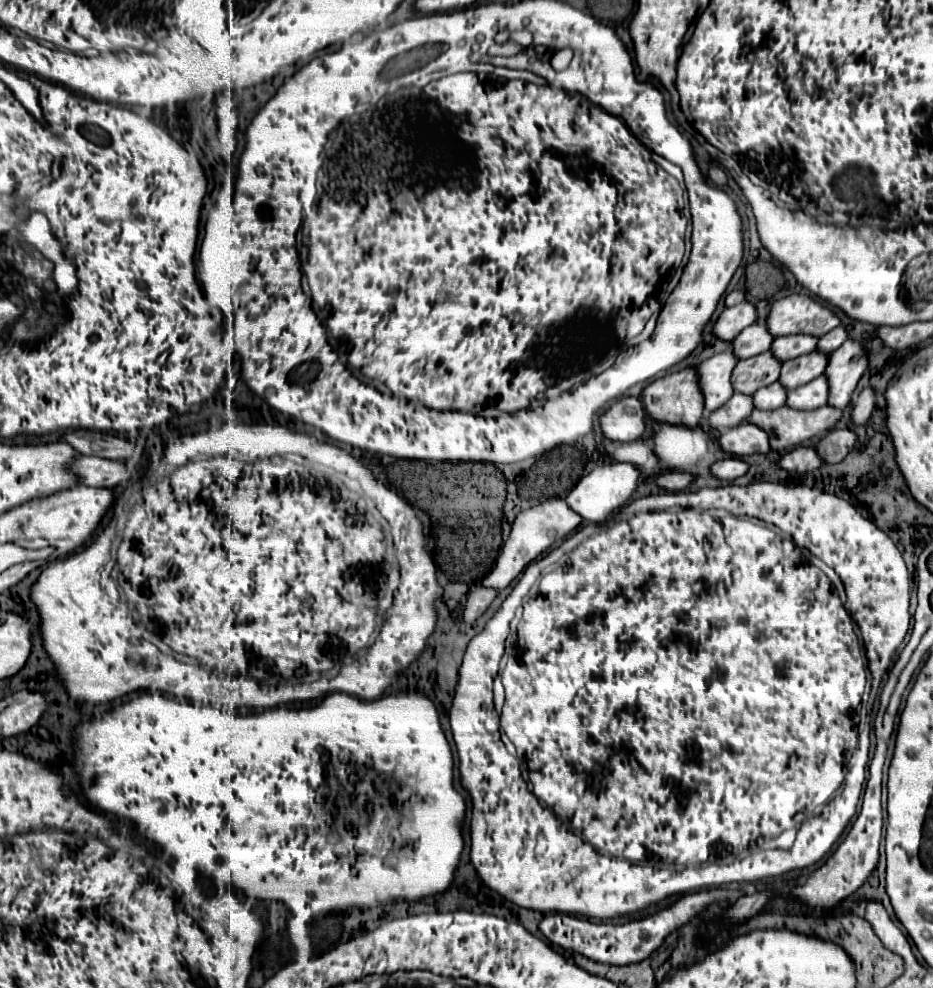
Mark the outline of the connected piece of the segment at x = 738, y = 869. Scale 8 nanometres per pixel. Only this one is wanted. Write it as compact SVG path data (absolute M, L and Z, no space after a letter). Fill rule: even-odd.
M753 480L753 481L752 481L752 482L751 482L751 483L749 483L749 484L748 484L748 485L746 485L746 487L736 487L736 485L728 485L728 487L716 487L716 488L708 488L708 487L704 487L704 488L700 488L700 489L698 489L698 490L696 490L696 491L686 491L686 490L682 490L682 491L677 491L677 492L671 492L671 493L667 493L667 492L660 492L660 493L658 493L658 494L654 494L654 495L649 495L649 496L647 496L647 497L644 497L644 498L639 498L639 499L636 499L636 500L634 500L634 501L632 501L632 503L630 503L630 504L628 504L628 505L627 505L627 507L626 507L626 513L628 513L628 519L618 519L618 521L612 521L612 519L611 519L611 518L610 518L610 523L606 523L606 524L604 524L604 523L599 523L599 524L590 524L590 525L586 525L586 526L583 526L583 527L581 527L581 528L580 528L580 529L579 529L579 530L578 530L578 532L575 532L575 533L574 533L574 534L572 534L572 535L571 535L571 536L569 536L569 537L568 537L568 538L567 538L567 539L566 539L566 540L565 540L565 541L564 541L564 542L563 542L563 543L562 543L562 544L561 544L561 545L559 545L559 546L558 546L558 547L555 547L555 548L554 548L554 549L552 549L552 550L551 550L551 551L550 551L550 552L549 552L549 553L548 553L548 555L546 555L546 556L547 556L547 557L546 557L546 556L545 556L545 557L543 557L543 558L542 558L542 559L540 559L540 560L538 560L538 561L535 561L535 562L532 562L532 563L530 563L530 564L529 564L529 565L528 565L528 566L527 566L527 568L526 568L526 569L525 569L525 571L524 571L524 572L523 572L523 574L522 574L522 579L520 579L520 581L518 581L518 583L516 583L516 587L514 587L514 589L512 589L512 593L510 593L510 595L508 595L508 597L506 597L506 601L504 601L504 603L502 603L502 605L500 605L500 609L498 609L498 611L496 611L496 613L494 613L494 617L492 617L492 619L490 619L490 621L488 621L488 623L486 623L486 625L484 625L484 629L482 629L482 631L480 631L480 633L478 633L478 635L474 635L474 637L472 637L472 641L470 641L470 643L468 643L468 649L466 649L466 655L464 655L464 661L462 661L462 667L460 667L460 681L458 681L458 685L456 685L456 693L454 693L454 701L452 701L452 709L450 709L450 725L452 725L452 733L454 733L454 743L456 743L456 749L458 749L458 757L460 757L460 777L462 777L462 785L464 785L464 787L466 787L466 789L468 789L468 791L470 791L470 795L472 795L472 805L474 805L474 807L472 807L472 821L470 821L470 839L472 839L472 847L470 847L470 861L472 861L472 865L474 865L474 869L476 869L476 873L478 873L478 875L480 875L480 877L482 877L482 881L484 881L484 883L486 883L486 885L488 885L488 887L490 887L490 889L494 889L494 891L498 891L498 893L500 893L500 895L504 895L504 897L506 897L506 899L508 899L508 901L512 901L512 903L516 903L516 905L520 905L520 907L526 907L526 909L540 909L540 911L542 911L542 909L546 909L546 911L562 911L562 913L568 913L568 914L570 914L570 915L580 915L580 916L582 916L582 917L596 917L596 919L610 919L610 917L618 917L618 915L630 915L630 913L636 913L636 911L642 911L642 909L646 909L646 907L650 907L650 905L654 905L654 903L658 903L658 901L662 901L662 899L666 899L666 897L668 897L668 895L682 895L682 893L688 893L688 891L696 891L696 889L700 889L700 887L708 887L708 885L724 885L724 883L752 883L752 881L762 881L762 879L768 879L768 877L776 877L776 875L782 875L782 873L788 873L788 871L792 871L792 869L804 869L804 867L808 867L808 865L814 865L814 863L816 863L816 861L820 861L820 859L822 859L822 857L824 857L824 855L826 855L826 853L828 853L828 851L830 851L830 847L832 847L832 845L834 845L834 843L836 843L836 841L838 841L838 837L840 837L840 835L842 835L842 831L844 831L844 829L846 829L846 825L848 825L848 821L850 821L850 819L852 819L852 817L854 817L854 813L856 813L856 807L858 807L858 799L860 799L860 791L862 791L862 783L864 783L864 771L866 771L866 763L868 763L868 761L869 761L869 749L870 749L870 739L869 739L869 738L868 738L868 737L869 737L869 734L868 734L868 731L870 731L870 727L868 727L868 725L866 725L866 727L862 727L862 729L860 729L860 732L859 732L859 733L858 733L858 709L860 709L860 705L862 705L862 695L863 695L863 693L864 693L864 688L865 688L865 684L866 684L866 663L865 663L865 660L864 660L864 657L863 657L863 656L862 656L862 646L861 646L861 644L860 644L860 643L858 643L858 637L856 637L856 633L854 633L854 625L852 625L852 619L853 619L853 620L854 620L854 621L856 621L856 625L858 625L858 627L860 627L860 631L862 631L862 641L864 641L864 649L866 649L866 659L868 659L868 669L869 669L869 670L870 670L870 673L871 673L871 675L872 675L872 684L871 684L871 693L870 693L870 694L871 694L871 698L869 698L869 701L868 701L868 703L867 703L867 706L868 706L868 707L869 707L869 709L872 709L872 707L873 707L873 704L874 704L874 702L875 702L875 699L876 699L876 697L877 697L877 696L878 696L878 694L879 694L879 689L880 689L880 686L881 686L881 681L882 681L882 679L883 679L883 676L884 676L884 675L885 675L885 674L886 674L886 671L888 671L888 667L890 667L890 665L892 665L892 663L893 663L893 657L894 657L894 656L895 656L895 655L896 655L896 653L897 653L897 649L899 649L899 647L900 647L900 645L901 645L901 644L902 644L902 641L904 641L904 638L905 638L905 636L906 636L906 631L908 631L908 630L909 630L909 626L910 626L910 613L909 613L909 607L910 607L910 572L909 572L909 571L908 571L908 569L907 569L907 566L906 566L906 563L904 563L904 559L902 559L902 555L901 555L901 552L900 552L900 551L898 551L898 547L896 547L896 544L895 544L895 543L894 543L894 541L892 541L892 539L890 539L890 537L888 537L888 535L886 535L886 533L884 533L884 531L880 531L880 529L878 529L878 527L876 527L876 525L874 525L874 523L872 523L872 521L870 521L870 519L866 519L866 517L862 517L862 515L860 515L860 513L858 513L858 511L856 511L856 509L854 509L854 505L852 505L852 503L848 503L848 501L844 501L844 499L840 499L840 497L836 497L836 495L832 495L832 493L826 493L826 491L822 491L822 489L819 489L819 488L817 488L817 487L806 487L806 485L804 485L804 484L803 484L803 483L802 483L802 480L799 480L799 483L795 483L795 482L792 482L792 483L773 483L773 482L768 482L768 481L759 481L759 480ZM808 551L810 551L810 553L812 553L812 555L814 555L814 557L818 557L818 559L822 559L822 561L824 561L824 563L826 563L826 565L828 565L828 567L832 567L832 569L834 569L834 571L836 571L836 573L838 573L838 577L840 577L840 579L842 579L842 583L844 583L844 587L846 587L846 589L848 589L848 591L846 591L846 607L844 607L844 605L842 605L842 601L840 601L840 597L838 597L838 595L834 595L834 587L832 587L832 583L830 583L830 579L828 579L828 577L827 577L827 576L826 576L826 575L825 575L825 574L824 574L824 573L823 573L823 572L822 572L822 571L821 571L821 570L820 570L820 569L818 569L818 567L816 567L816 565L812 565L812 564L810 564L810 562L809 562L809 561L810 561L810 559L808 559L808 557L810 557L810 555L808 555ZM521 605L522 605L522 617L520 617L520 623L518 623L518 627L516 627L516 635L514 635L514 655L512 655L512 657L508 657L508 663L506 663L506 667L504 667L504 671L502 671L502 683L504 683L504 689L506 689L506 705L504 705L504 709L502 709L502 715L500 715L500 716L499 716L499 714L498 714L498 713L496 713L496 709L494 709L494 701L492 701L492 683L494 683L494 679L496 679L496 675L498 675L498 665L500 665L500 659L502 659L502 657L503 657L503 654L504 654L504 641L506 641L506 637L508 637L508 633L510 633L510 621L512 621L512 619L514 619L514 613L516 613L516 610L517 610L517 609L518 609L518 608L519 608L519 607L520 607L520 606L521 606ZM546 643L548 643L548 645L550 645L550 653L548 653L548 651L544 651L544 647L546 647ZM500 723L502 723L502 729L504 729L504 733L506 733L506 735L508 735L508 739L510 739L510 741L512 741L512 743L514 743L514 747L516 747L516 757L518 757L518 759L520 759L520 765L518 765L518 759L516 759L516 757L512 757L512 755L510 755L510 753L508 753L508 751L506 751L506 747L504 747L504 743L502 743L502 739L500 739ZM524 779L530 779L530 781L532 781L532 791L529 791L529 790L528 790L528 785L526 785L526 781L524 781ZM842 781L844 781L844 793L838 793L838 795L836 795L836 797L834 797L834 799L832 799L832 801L830 801L830 803L826 803L826 801L828 801L828 799L830 799L830 795L832 795L832 793L834 793L834 791L836 791L836 789L838 789L838 787L840 787L840 785L842 785ZM802 815L814 815L814 817L806 817L806 819L804 819L804 821L802 821L802 823L800 823L800 827L798 827L798 833L796 833L796 841L794 841L794 845L792 845L792 847L790 847L790 849L786 849L786 851L784 851L784 849L748 849L748 847L750 847L750 845L766 845L766 841L770 841L770 839L772 839L772 837L778 837L778 835L780 835L780 833L782 833L782 831L784 831L784 829L790 829L790 827L792 827L792 821L794 821L794 819L800 819L800 817L802 817Z

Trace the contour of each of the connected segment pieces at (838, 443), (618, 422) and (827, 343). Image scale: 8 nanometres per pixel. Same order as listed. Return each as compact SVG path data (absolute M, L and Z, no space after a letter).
M834 429L828 435L824 435L816 449L822 455L822 459L826 459L826 463L840 463L854 449L856 441L858 435L852 429Z
M638 397L618 399L602 417L602 431L612 441L636 441L644 433L644 405Z
M836 327L836 329L832 329L830 333L826 333L826 335L820 337L818 349L822 349L824 353L832 353L832 351L838 349L846 339L848 339L846 329L844 329L844 327Z

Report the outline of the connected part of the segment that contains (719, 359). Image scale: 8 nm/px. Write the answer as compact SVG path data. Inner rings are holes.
M734 351L718 353L706 361L702 361L696 369L702 377L702 393L706 397L706 411L714 411L722 407L734 393L732 387L732 371L738 365L738 357Z

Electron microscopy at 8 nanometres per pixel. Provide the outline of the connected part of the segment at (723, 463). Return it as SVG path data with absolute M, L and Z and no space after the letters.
M726 457L726 459L720 459L716 461L710 471L718 477L718 479L724 479L724 481L732 481L736 477L742 477L744 473L748 473L750 465L740 459L740 457Z

